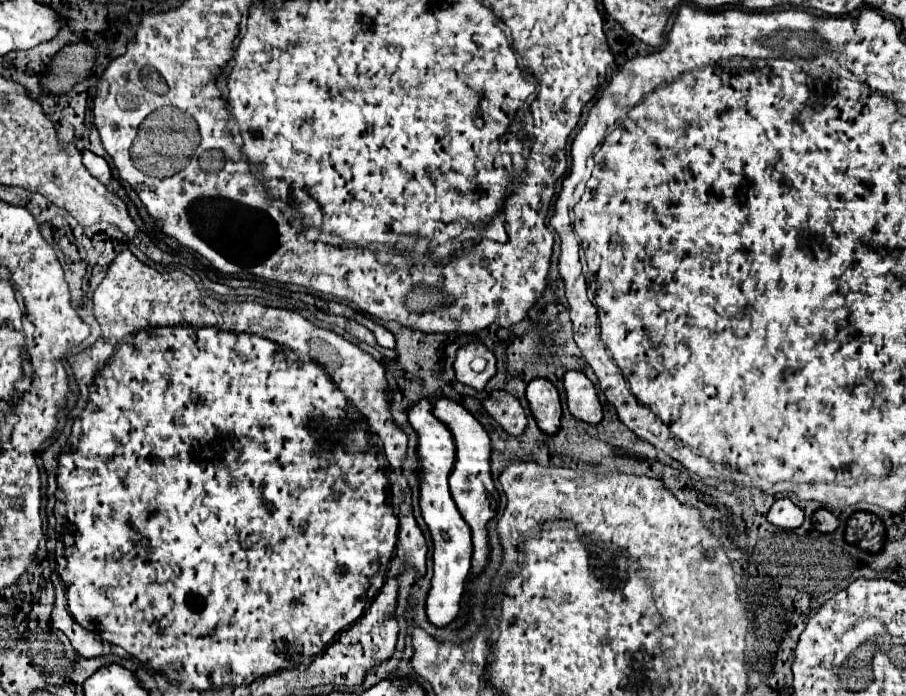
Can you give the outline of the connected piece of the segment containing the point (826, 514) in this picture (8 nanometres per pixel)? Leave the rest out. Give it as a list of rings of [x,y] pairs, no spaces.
[[[826,508],[816,510],[814,516],[812,516],[812,526],[814,526],[818,532],[822,532],[822,534],[834,532],[834,530],[838,528],[838,524],[840,524],[838,518],[836,518],[830,510],[826,510]]]

